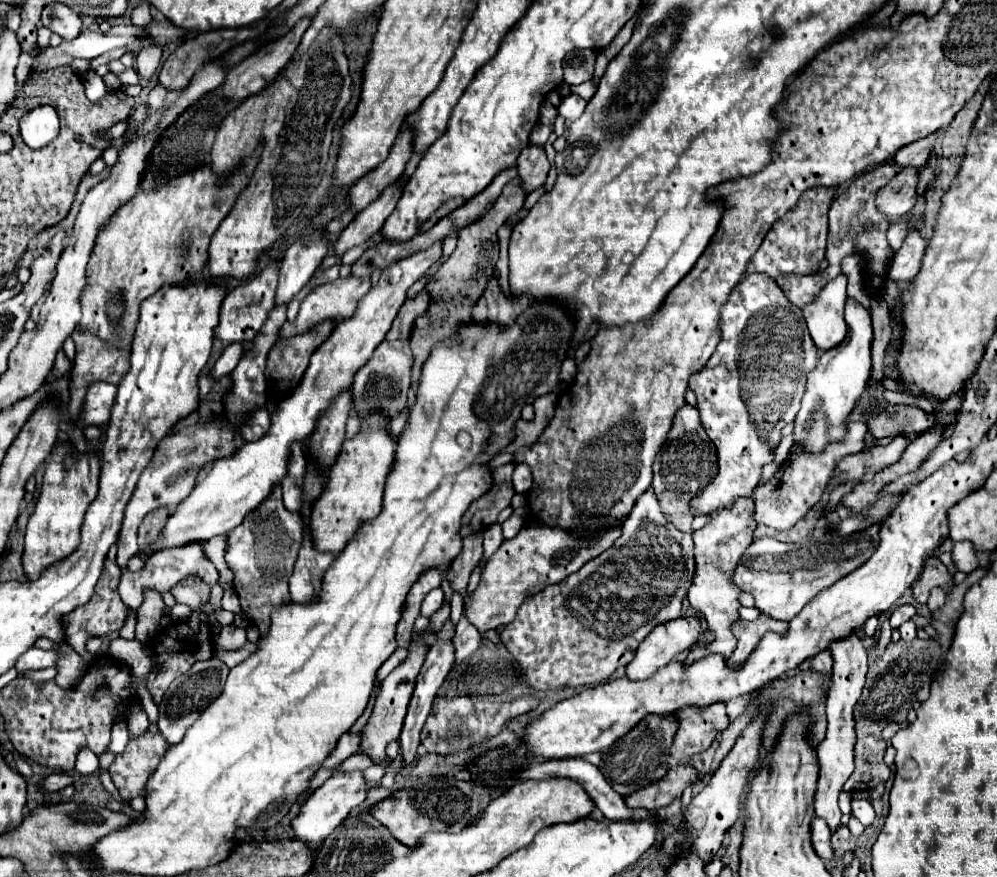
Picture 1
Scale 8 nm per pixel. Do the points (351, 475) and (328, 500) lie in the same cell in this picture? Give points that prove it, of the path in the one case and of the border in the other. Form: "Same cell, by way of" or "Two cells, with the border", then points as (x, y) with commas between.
Same cell, by way of (349, 493)

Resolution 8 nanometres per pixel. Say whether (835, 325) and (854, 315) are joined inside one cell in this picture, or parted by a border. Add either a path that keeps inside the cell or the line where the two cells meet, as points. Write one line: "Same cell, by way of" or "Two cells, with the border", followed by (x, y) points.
Two cells, with the border (819, 353), (830, 351), (843, 342), (844, 336), (847, 334), (844, 308), (848, 298)

